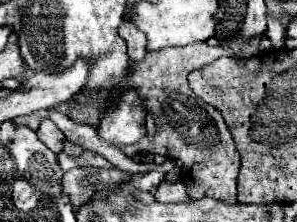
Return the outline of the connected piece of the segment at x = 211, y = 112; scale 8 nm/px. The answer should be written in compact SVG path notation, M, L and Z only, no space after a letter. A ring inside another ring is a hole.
M194 43L186 47L168 47L164 51L146 51L142 61L129 64L132 89L140 95L140 105L156 119L156 133L144 135L134 147L124 147L126 157L138 153L154 153L182 161L180 179L186 185L190 199L214 197L224 203L236 203L236 177L240 171L240 155L234 147L230 131L222 119L222 113L202 99L198 99L188 87L188 73L202 69L216 57L232 55L224 47L212 47L208 43Z

